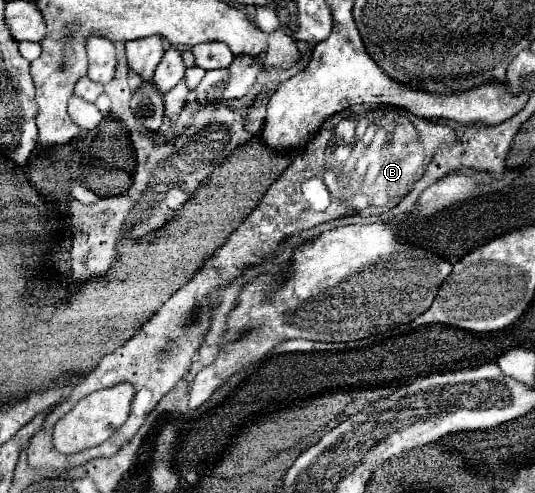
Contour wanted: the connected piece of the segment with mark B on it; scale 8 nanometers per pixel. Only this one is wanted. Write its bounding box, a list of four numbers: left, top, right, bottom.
[28,107,456,469]

